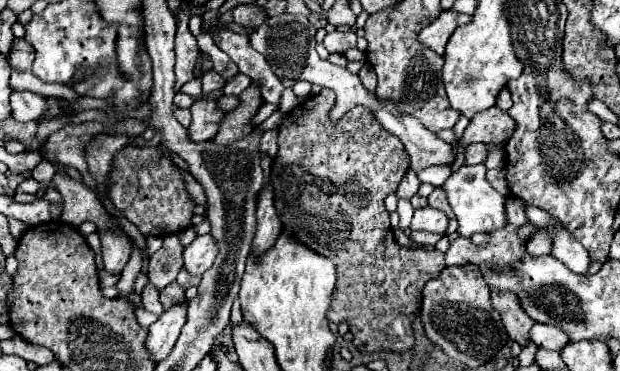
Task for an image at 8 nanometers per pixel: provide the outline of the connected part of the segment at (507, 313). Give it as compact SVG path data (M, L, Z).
M491 290L491 306L501 314L509 338L525 346L525 342L529 340L529 330L535 322L519 306L519 298L515 298L515 294L503 294L499 290Z

